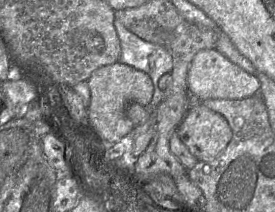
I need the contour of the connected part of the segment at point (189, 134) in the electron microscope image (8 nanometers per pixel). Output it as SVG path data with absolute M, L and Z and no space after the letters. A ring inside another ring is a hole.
M201 102L190 105L177 133L198 161L215 159L232 139L232 130L225 117Z

